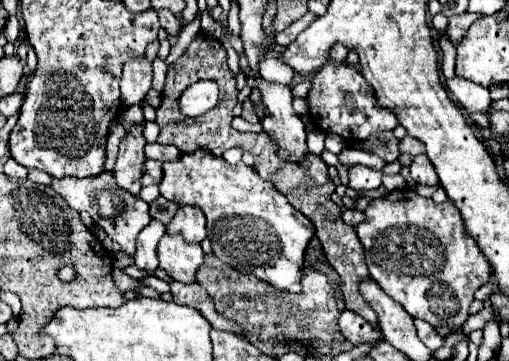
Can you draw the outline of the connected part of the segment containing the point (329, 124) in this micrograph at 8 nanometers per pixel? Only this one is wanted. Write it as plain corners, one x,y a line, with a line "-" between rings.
328,59
322,69
312,77
312,87
306,97
308,107
310,107
310,117
312,121
324,131
324,133
336,133
340,137
364,141
372,133
380,131
392,131
398,127
396,115
382,107
374,95
374,89
364,81
364,75
360,73
358,67
342,61
332,61

